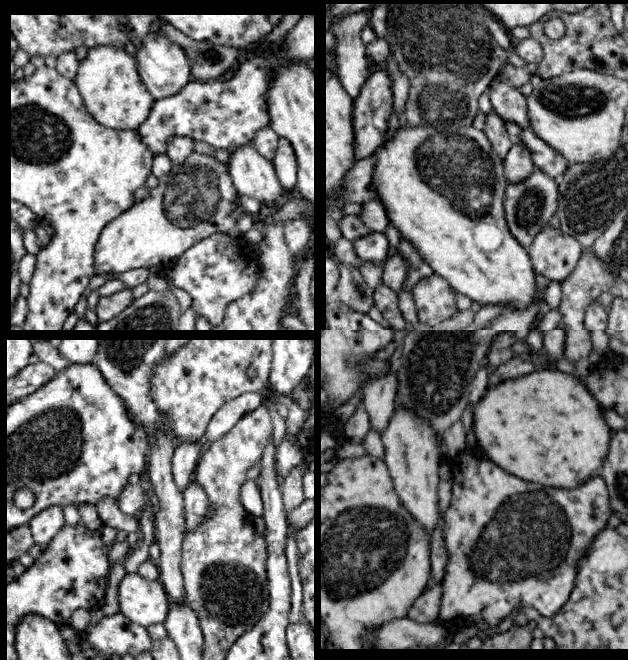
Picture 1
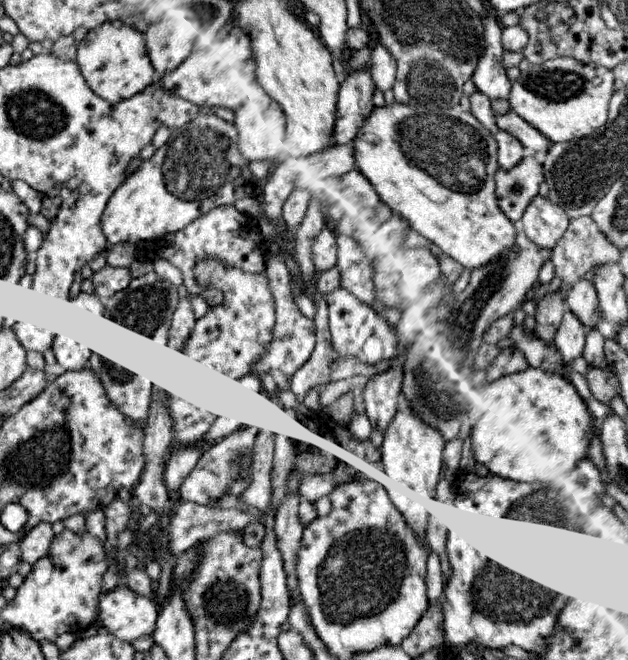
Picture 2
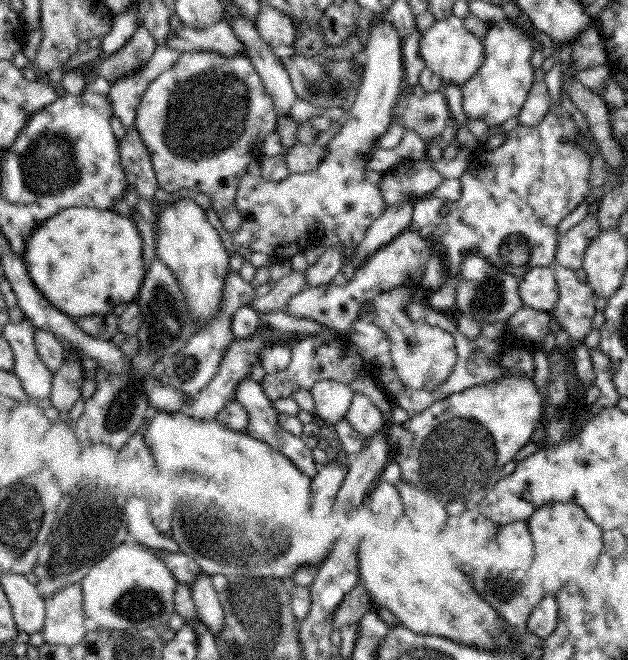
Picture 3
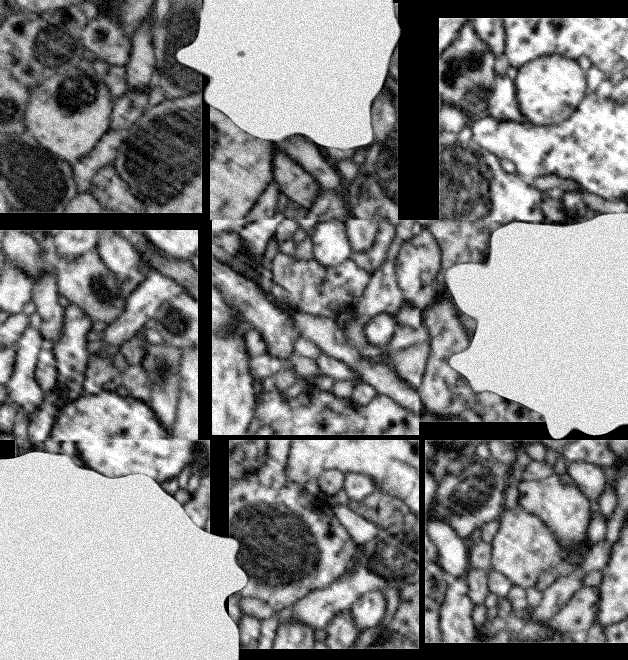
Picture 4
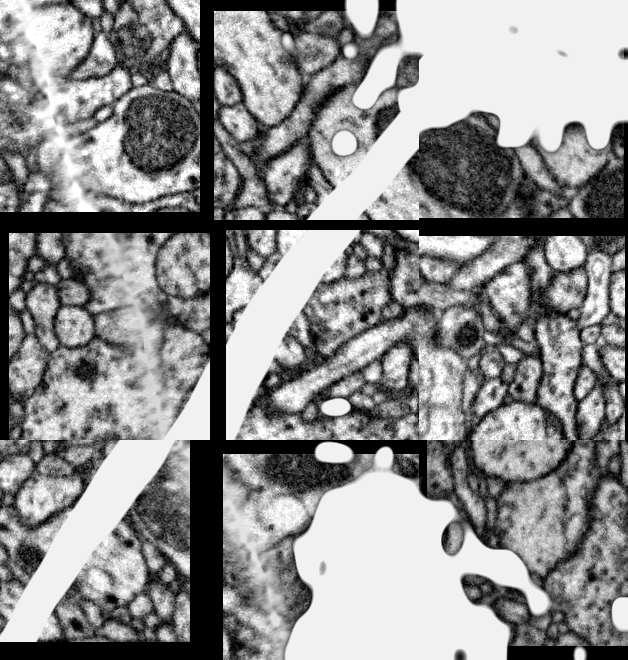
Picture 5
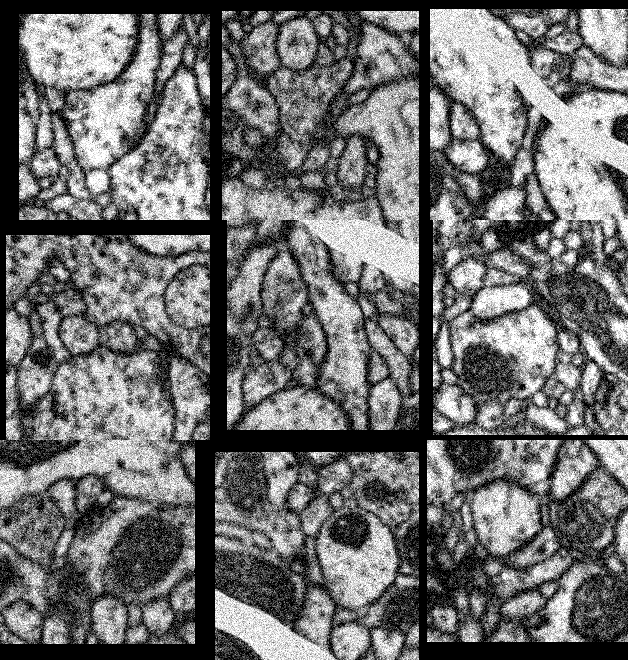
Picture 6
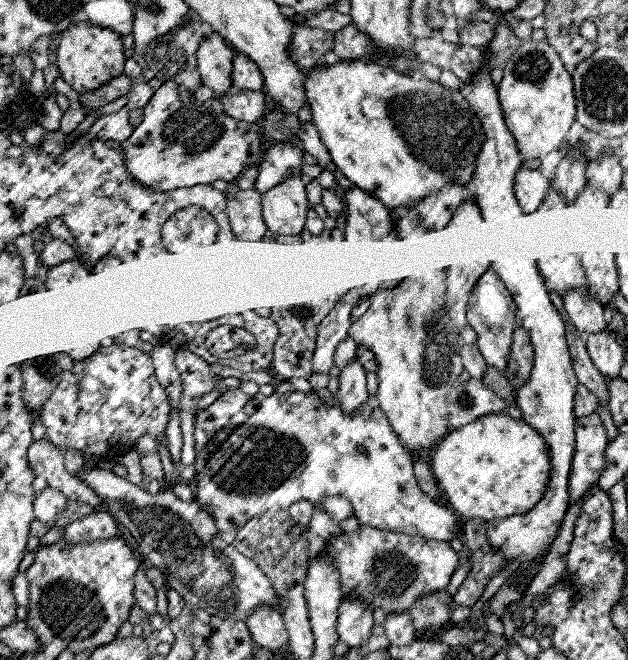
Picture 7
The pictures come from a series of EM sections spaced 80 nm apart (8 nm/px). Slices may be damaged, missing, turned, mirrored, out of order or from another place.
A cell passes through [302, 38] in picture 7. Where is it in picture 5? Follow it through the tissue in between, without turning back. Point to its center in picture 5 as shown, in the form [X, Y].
[312, 52]

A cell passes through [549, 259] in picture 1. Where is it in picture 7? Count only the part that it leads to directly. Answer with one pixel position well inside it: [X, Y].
[530, 188]

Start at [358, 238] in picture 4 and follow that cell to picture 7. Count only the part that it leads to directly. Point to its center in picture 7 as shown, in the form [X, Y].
[245, 221]

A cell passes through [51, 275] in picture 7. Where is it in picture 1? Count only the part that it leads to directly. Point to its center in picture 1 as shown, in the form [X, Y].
[79, 344]

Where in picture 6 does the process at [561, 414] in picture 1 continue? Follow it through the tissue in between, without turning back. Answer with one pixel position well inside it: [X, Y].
[79, 37]

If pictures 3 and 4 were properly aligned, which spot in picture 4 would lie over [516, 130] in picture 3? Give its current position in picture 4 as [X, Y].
[566, 463]

